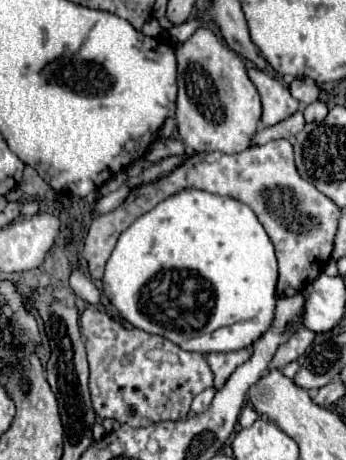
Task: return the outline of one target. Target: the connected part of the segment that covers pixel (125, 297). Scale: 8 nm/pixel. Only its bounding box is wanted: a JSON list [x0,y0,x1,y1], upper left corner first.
[102,189,278,355]

